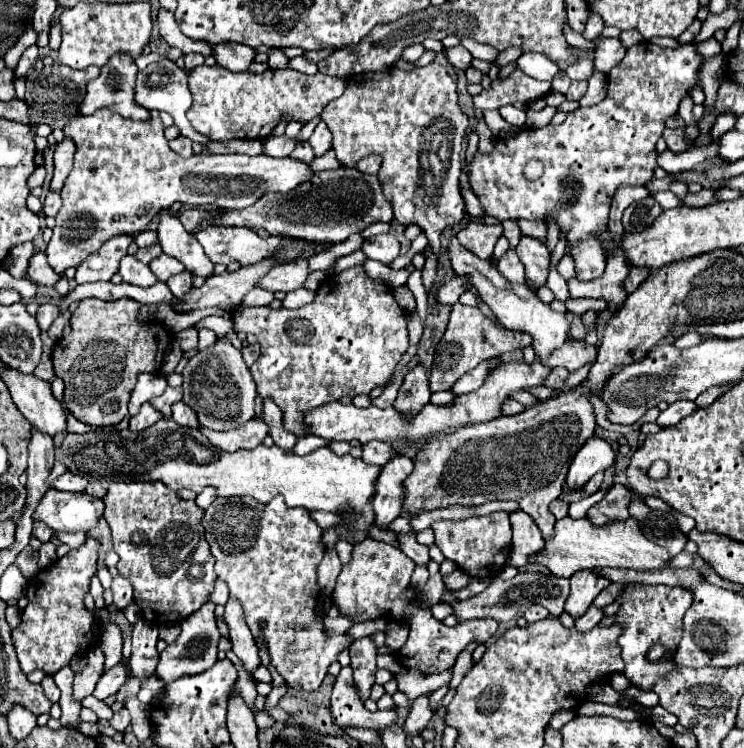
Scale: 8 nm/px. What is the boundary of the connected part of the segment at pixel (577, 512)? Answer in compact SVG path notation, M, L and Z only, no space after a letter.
M598 491L593 495L580 500L579 502L574 502L569 505L569 516L572 518L583 518L589 508L599 502L603 496L605 496L605 491Z

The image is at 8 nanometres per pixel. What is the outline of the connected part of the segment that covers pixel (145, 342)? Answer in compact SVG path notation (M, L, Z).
M85 298L71 316L71 334L57 340L53 350L55 374L65 382L63 402L83 424L111 426L127 416L127 402L139 372L161 368L171 334L155 320L139 320L141 304L131 298L103 302Z

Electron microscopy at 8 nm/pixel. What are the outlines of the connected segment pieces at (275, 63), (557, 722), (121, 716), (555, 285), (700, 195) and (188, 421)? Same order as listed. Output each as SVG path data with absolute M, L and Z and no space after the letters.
M271 50L267 64L269 64L269 68L287 68L289 66L289 58L281 50Z
M560 710L555 713L550 719L549 725L552 728L560 730L567 722L575 717L575 711Z
M119 710L119 712L115 712L115 716L113 716L113 720L109 722L115 730L119 730L119 732L125 732L127 728L129 728L129 724L131 724L131 716L129 716L129 710Z
M555 268L549 270L549 278L547 278L547 288L555 294L555 298L559 300L567 300L569 292L567 292L567 282L555 272Z
M707 188L707 190L701 190L697 194L687 194L685 198L685 206L709 206L709 204L715 204L717 198L715 198L715 190Z
M177 402L173 406L173 420L181 426L187 426L187 428L199 428L197 414L193 414L193 410L189 406L185 406L185 402Z

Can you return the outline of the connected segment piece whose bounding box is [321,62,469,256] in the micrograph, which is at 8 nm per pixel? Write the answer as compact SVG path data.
M431 62L427 66L421 66L421 68L415 68L415 70L401 70L397 66L391 66L389 70L381 70L381 72L369 72L369 74L357 74L353 78L347 80L347 88L343 92L341 98L329 102L325 106L325 110L321 112L321 120L329 126L331 134L333 134L333 148L337 152L337 158L341 164L345 166L355 166L357 160L361 160L363 156L367 154L379 154L383 158L383 164L381 164L381 172L379 172L379 182L381 182L381 188L383 188L383 194L385 198L393 204L393 214L395 214L395 220L399 224L417 224L429 238L429 248L435 256L441 254L441 234L445 228L451 228L451 226L457 226L461 222L461 216L465 214L465 202L461 198L461 192L459 192L459 172L461 172L461 160L459 160L459 154L463 150L463 136L467 134L467 126L469 126L469 118L463 114L463 110L459 108L459 102L457 102L457 84L455 80L449 76L447 68L437 64L437 62Z

